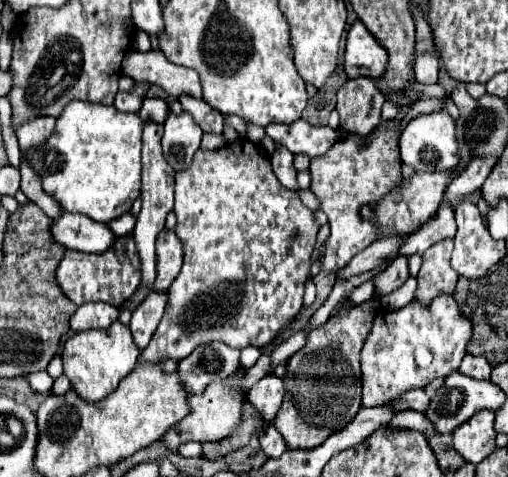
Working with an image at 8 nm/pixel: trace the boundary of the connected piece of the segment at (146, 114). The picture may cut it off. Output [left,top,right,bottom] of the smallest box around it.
[139,99,169,125]

